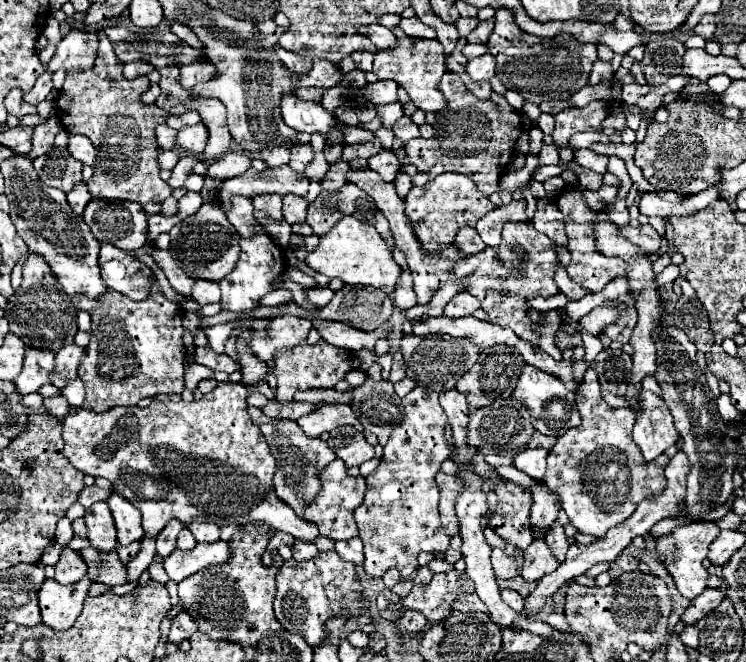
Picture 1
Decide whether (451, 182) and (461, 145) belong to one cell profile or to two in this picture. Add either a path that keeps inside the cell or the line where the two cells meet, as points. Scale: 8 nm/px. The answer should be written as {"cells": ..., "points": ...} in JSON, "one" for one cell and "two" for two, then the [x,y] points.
{"cells":"two","points":[[446,172],[467,175],[476,184]]}

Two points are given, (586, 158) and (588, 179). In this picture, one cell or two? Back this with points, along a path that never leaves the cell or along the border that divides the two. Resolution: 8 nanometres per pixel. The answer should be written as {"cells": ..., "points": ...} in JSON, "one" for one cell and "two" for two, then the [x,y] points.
{"cells":"two","points":[[572,159],[581,167],[584,167],[585,169],[590,169],[591,171],[596,171],[596,173],[600,173],[601,175],[603,175]]}

